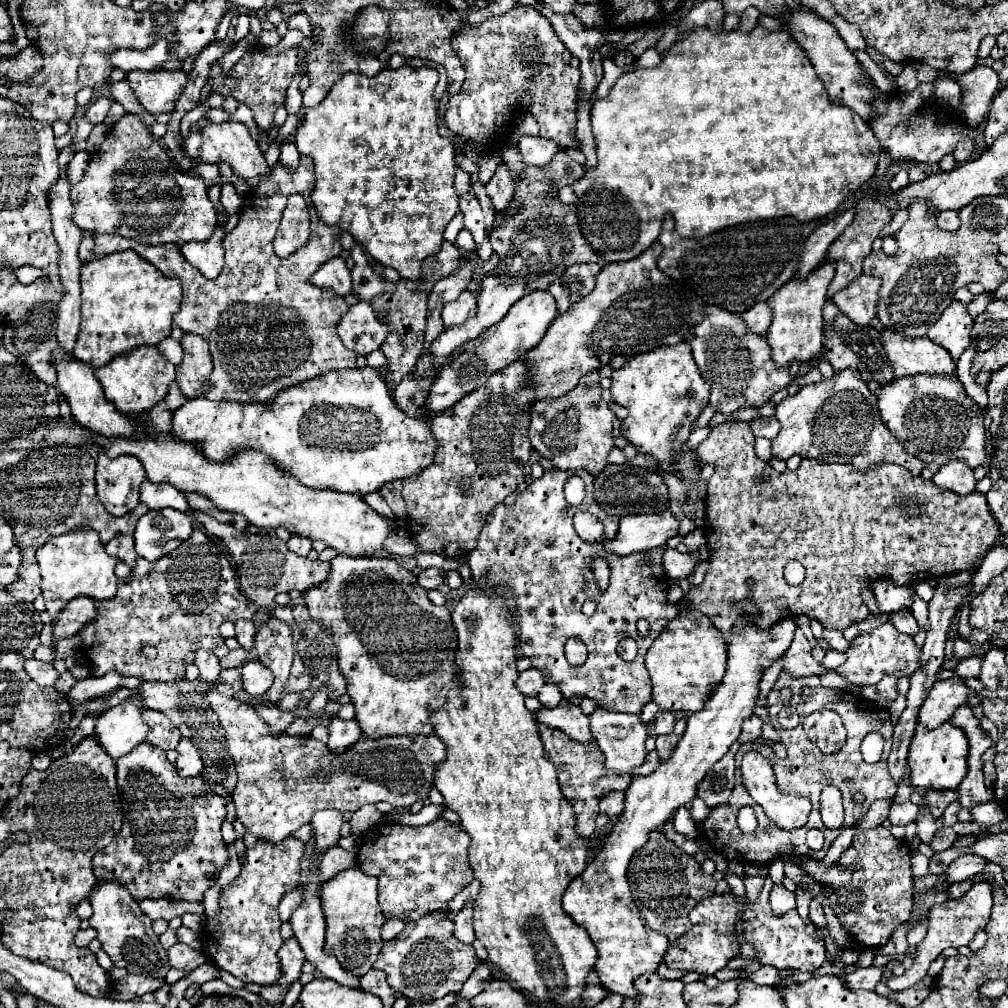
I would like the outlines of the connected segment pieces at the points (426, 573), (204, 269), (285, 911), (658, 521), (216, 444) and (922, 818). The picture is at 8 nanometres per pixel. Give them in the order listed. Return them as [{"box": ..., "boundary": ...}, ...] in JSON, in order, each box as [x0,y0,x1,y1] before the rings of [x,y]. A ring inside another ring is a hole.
[{"box":[418,568,446,590],"boundary":[[[426,568],[418,574],[418,584],[422,584],[422,588],[426,590],[436,590],[444,582],[446,582],[446,572],[440,568]]]},{"box":[182,228,224,278],"boundary":[[[216,228],[216,232],[204,242],[182,244],[182,256],[196,266],[206,278],[216,278],[224,266],[224,252],[222,252],[224,228]]]},{"box":[278,886,304,922],"boundary":[[[296,886],[294,892],[286,894],[286,896],[280,900],[280,908],[278,908],[278,912],[280,912],[282,922],[290,920],[290,912],[296,910],[296,906],[298,906],[300,900],[302,900],[302,896],[304,896],[304,888],[302,888],[302,886]]]},{"box":[606,510,678,556],"boundary":[[[664,510],[662,514],[648,516],[624,516],[616,538],[606,540],[606,552],[616,556],[628,556],[634,552],[648,552],[658,546],[666,546],[666,540],[678,534],[678,520]]]},{"box":[170,368,436,496],"boundary":[[[354,368],[354,370],[332,370],[324,376],[316,376],[314,380],[308,380],[308,382],[302,382],[302,384],[296,384],[284,392],[280,392],[274,400],[270,402],[264,402],[264,404],[240,404],[240,402],[212,402],[212,400],[206,400],[206,398],[194,398],[194,400],[186,400],[178,410],[174,410],[172,414],[172,430],[170,434],[176,438],[176,440],[182,440],[182,442],[188,442],[188,444],[196,444],[196,448],[204,450],[204,456],[208,456],[210,460],[230,460],[236,452],[242,452],[242,450],[256,450],[256,452],[264,452],[266,456],[272,456],[272,460],[278,464],[278,468],[284,468],[284,472],[288,470],[290,476],[296,476],[296,480],[300,480],[304,486],[310,486],[310,488],[334,488],[338,492],[350,492],[350,494],[358,494],[358,496],[364,496],[364,494],[370,494],[370,492],[376,492],[380,490],[386,482],[392,482],[392,480],[404,480],[404,478],[410,478],[410,476],[416,476],[420,474],[424,468],[428,468],[432,464],[432,456],[434,456],[434,450],[436,450],[436,440],[434,440],[434,434],[428,426],[426,420],[420,420],[420,418],[410,418],[410,416],[400,416],[398,418],[398,406],[396,402],[392,400],[392,396],[388,394],[386,390],[386,382],[378,376],[378,372],[374,368]]]},{"box":[918,802,936,844],"boundary":[[[922,802],[922,806],[920,806],[920,814],[918,814],[918,836],[920,836],[920,840],[924,842],[924,844],[930,844],[930,840],[934,838],[934,834],[936,834],[936,822],[934,822],[934,818],[930,816],[930,812],[928,812],[928,808],[926,808],[926,802]]]}]

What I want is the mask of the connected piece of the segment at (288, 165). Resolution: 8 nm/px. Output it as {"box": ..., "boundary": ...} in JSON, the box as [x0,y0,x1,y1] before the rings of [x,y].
{"box":[280,142,300,174],"boundary":[[[292,142],[282,144],[282,150],[280,150],[280,164],[292,174],[292,172],[296,172],[298,162],[300,162],[300,152],[296,150],[296,146],[294,146]]]}

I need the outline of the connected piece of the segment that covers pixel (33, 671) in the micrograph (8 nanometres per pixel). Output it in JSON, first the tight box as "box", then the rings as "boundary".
{"box":[24,660,60,686],"boundary":[[[26,660],[24,662],[24,668],[28,672],[28,676],[40,684],[40,686],[54,686],[56,680],[60,678],[60,674],[54,670],[52,664],[46,664],[46,662],[38,662],[38,660]]]}

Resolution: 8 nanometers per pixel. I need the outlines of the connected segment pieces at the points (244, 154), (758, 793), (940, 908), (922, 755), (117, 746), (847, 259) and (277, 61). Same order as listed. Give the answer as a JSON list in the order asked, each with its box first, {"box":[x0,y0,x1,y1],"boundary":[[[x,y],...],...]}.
[{"box":[182,122,268,180],"boundary":[[[206,122],[204,128],[200,130],[190,130],[190,134],[184,138],[182,142],[184,152],[190,158],[196,158],[200,162],[228,162],[234,170],[234,174],[242,176],[244,180],[258,176],[258,174],[268,174],[268,164],[264,160],[264,154],[258,148],[258,142],[250,136],[250,130],[246,128],[246,124],[242,122],[222,122],[222,124],[214,124],[214,122]]]},{"box":[742,752,812,830],"boundary":[[[748,752],[742,758],[742,782],[748,790],[748,794],[754,798],[756,804],[760,804],[766,812],[766,816],[780,828],[784,830],[792,830],[792,828],[800,828],[806,824],[812,808],[812,802],[800,794],[788,794],[782,792],[776,784],[776,776],[774,776],[774,768],[770,764],[770,760],[766,760],[766,756],[762,756],[760,752]]]},{"box":[886,882,992,990],"boundary":[[[976,882],[962,898],[958,900],[946,900],[944,904],[936,904],[930,908],[930,918],[928,918],[928,934],[926,938],[916,946],[916,956],[914,956],[914,964],[912,968],[908,968],[902,976],[892,976],[886,984],[890,990],[906,990],[916,986],[918,982],[922,982],[922,978],[926,976],[926,970],[930,966],[930,962],[948,946],[960,948],[970,944],[972,936],[976,934],[976,930],[984,928],[988,924],[990,918],[990,910],[992,910],[992,886],[988,882]]]},{"box":[908,722,968,790],"boundary":[[[950,722],[940,724],[934,730],[916,726],[916,734],[912,736],[908,748],[910,782],[922,790],[956,790],[968,772],[966,756],[968,756],[968,742],[960,728],[952,726]]]},{"box":[96,702,148,760],"boundary":[[[122,702],[106,710],[96,720],[96,738],[100,746],[118,760],[142,744],[148,736],[148,724],[142,718],[142,712],[132,702]]]},{"box":[826,192,892,298],"boundary":[[[874,192],[864,194],[864,198],[860,198],[860,202],[856,204],[856,220],[832,242],[832,246],[828,248],[828,256],[826,260],[836,262],[836,276],[828,288],[828,298],[834,296],[840,288],[846,288],[856,276],[862,274],[862,262],[864,258],[872,252],[872,242],[878,238],[880,230],[892,220],[892,212],[886,208],[884,202],[878,202],[874,198]]]},{"box":[206,46,298,130],"boundary":[[[250,46],[250,48],[246,50],[246,54],[242,56],[242,60],[230,70],[230,76],[236,76],[236,78],[242,80],[236,90],[228,90],[228,88],[222,84],[222,68],[220,68],[218,62],[212,64],[206,84],[212,86],[210,92],[222,94],[224,98],[226,98],[226,96],[232,96],[232,98],[236,98],[238,102],[244,102],[246,106],[250,106],[258,128],[270,130],[272,120],[274,120],[276,106],[278,106],[278,102],[284,98],[286,88],[288,88],[288,84],[292,82],[292,76],[294,76],[294,72],[296,72],[296,62],[298,62],[298,58],[296,58],[296,50],[294,50],[294,48],[288,48],[288,50],[284,50],[284,52],[276,54],[276,56],[272,56],[272,54],[268,54],[268,48],[264,48],[264,46]]]}]

